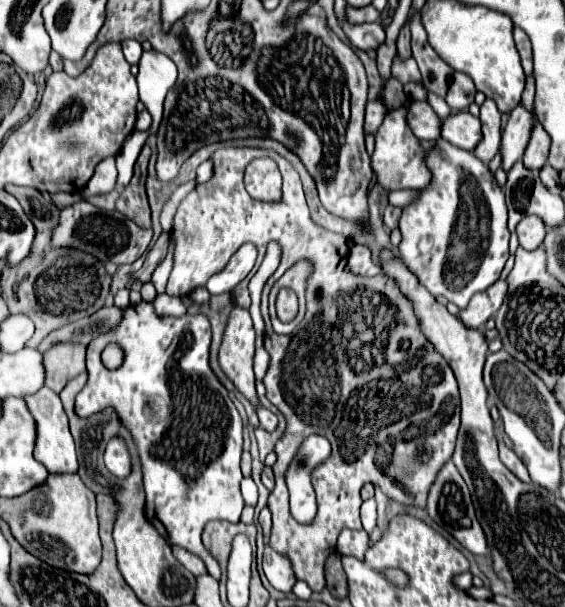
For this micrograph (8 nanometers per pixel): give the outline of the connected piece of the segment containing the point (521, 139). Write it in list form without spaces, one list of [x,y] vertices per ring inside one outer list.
[[[517,106],[511,114],[509,120],[501,132],[501,160],[503,160],[503,170],[509,172],[509,168],[521,160],[521,152],[525,152],[525,144],[529,142],[529,128],[533,126],[535,114],[527,112],[525,108]]]

